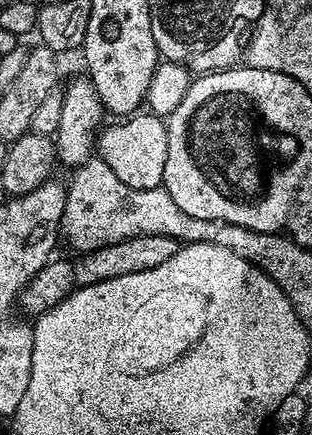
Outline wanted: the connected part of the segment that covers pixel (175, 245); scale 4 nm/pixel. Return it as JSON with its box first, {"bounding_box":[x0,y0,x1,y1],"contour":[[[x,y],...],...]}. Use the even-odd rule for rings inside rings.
{"bounding_box":[19,235,181,317],"contour":[[[139,235],[133,239],[124,239],[120,243],[112,243],[109,247],[100,247],[79,256],[80,280],[76,280],[76,267],[59,257],[53,258],[20,291],[19,310],[24,310],[31,317],[39,317],[54,309],[66,296],[71,295],[79,286],[89,287],[91,283],[101,283],[114,277],[122,277],[130,273],[142,273],[146,269],[158,269],[165,261],[170,261],[180,252],[181,244],[174,237],[161,235]]]}

